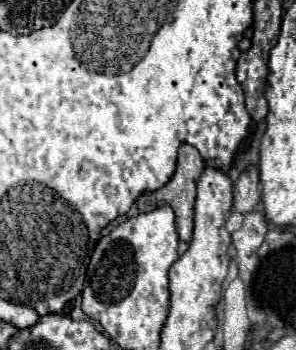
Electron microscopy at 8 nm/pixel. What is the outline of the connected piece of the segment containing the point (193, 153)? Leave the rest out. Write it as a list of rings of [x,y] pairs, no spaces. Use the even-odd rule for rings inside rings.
[[[182,143],[180,151],[178,151],[178,163],[176,163],[176,173],[174,177],[160,189],[152,191],[152,193],[142,193],[138,199],[136,199],[136,205],[142,213],[154,209],[154,207],[160,207],[160,205],[172,205],[174,213],[176,213],[176,225],[178,225],[178,235],[182,241],[190,241],[192,237],[192,229],[194,229],[194,201],[196,201],[196,181],[200,177],[200,173],[204,171],[204,159],[200,157],[198,149],[188,145],[188,143]]]

